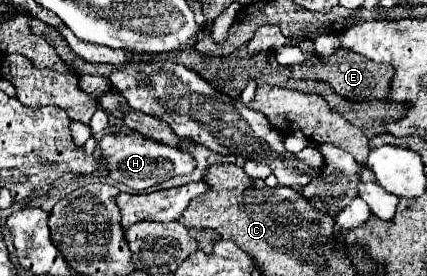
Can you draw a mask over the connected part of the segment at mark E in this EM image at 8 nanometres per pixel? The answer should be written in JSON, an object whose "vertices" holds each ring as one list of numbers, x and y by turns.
{"vertices":[[340,48,338,52,330,56,318,56,314,54,310,60,302,64,290,66,292,78,310,78,310,80,322,80,332,86,336,94,350,102,362,102,362,100,384,100,390,94,390,80,394,76,394,68,390,64,376,64,360,54,354,54,350,50]]}

